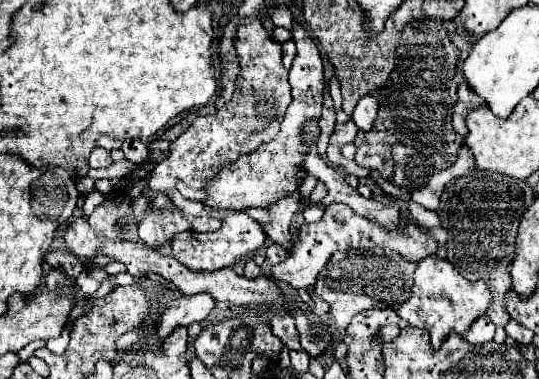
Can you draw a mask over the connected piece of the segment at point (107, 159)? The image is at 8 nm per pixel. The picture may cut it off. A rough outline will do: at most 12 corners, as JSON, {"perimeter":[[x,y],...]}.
{"perimeter":[[93,149],[89,157],[91,169],[113,163],[107,149]]}

